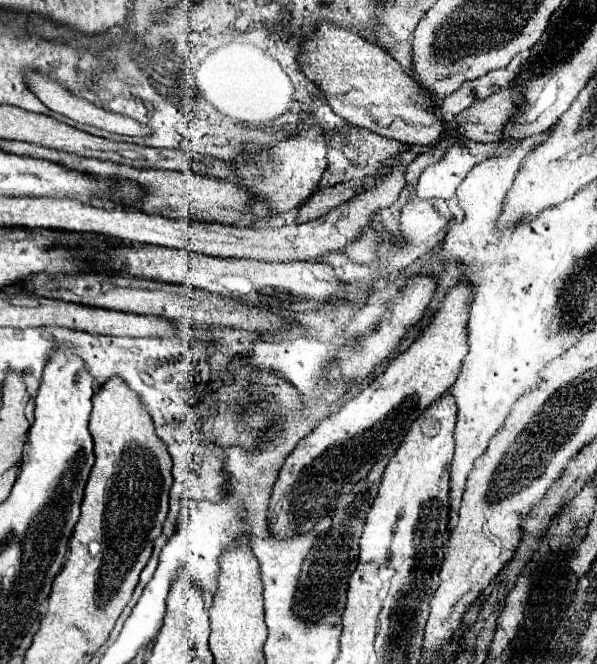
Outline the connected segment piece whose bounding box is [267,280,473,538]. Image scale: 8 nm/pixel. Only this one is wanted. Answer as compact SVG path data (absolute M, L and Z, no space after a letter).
M459 280L449 290L443 304L431 316L431 320L423 328L423 332L411 342L411 346L405 352L397 354L389 362L387 370L383 374L375 376L375 380L371 380L371 384L365 386L353 400L345 402L335 414L321 420L303 440L299 440L295 450L283 462L277 482L273 484L271 500L269 500L269 514L267 514L269 532L275 538L293 538L293 534L303 534L303 532L313 530L317 520L327 516L333 510L333 506L337 504L337 500L343 494L349 494L351 488L369 474L369 470L373 468L375 462L379 462L385 456L391 456L397 450L399 442L403 440L403 436L407 434L407 430L415 422L415 418L431 402L435 402L441 394L445 394L453 386L453 382L457 380L457 376L461 372L461 362L463 362L465 354L469 352L469 344L467 344L469 308L467 306L471 300L473 300L473 284Z

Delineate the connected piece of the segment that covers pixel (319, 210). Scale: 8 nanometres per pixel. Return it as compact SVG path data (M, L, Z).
M337 184L337 186L331 186L331 188L321 188L321 190L317 190L309 198L309 202L305 202L299 208L297 222L309 222L309 220L321 218L331 208L335 208L337 204L341 204L341 202L353 198L353 196L355 196L355 190L351 186L347 186L347 184Z

